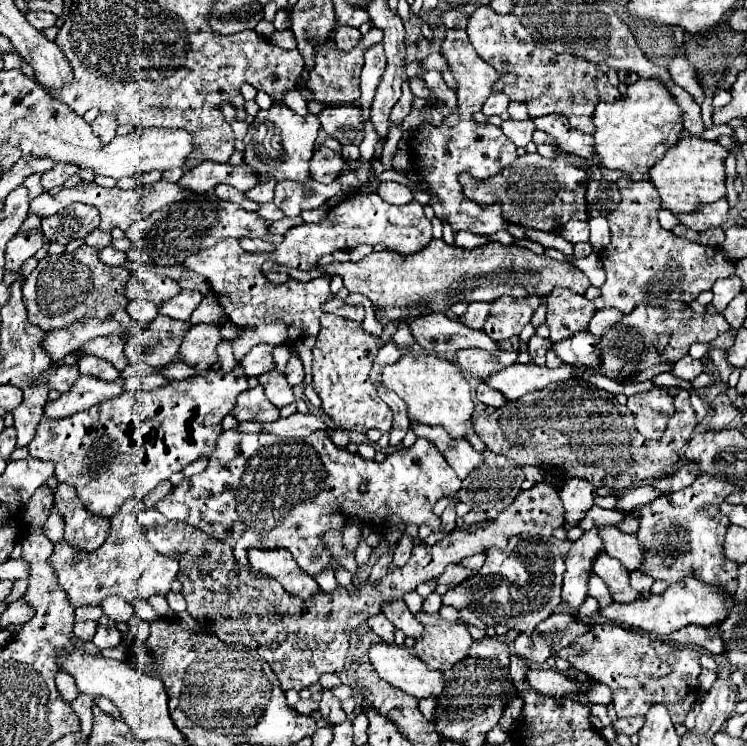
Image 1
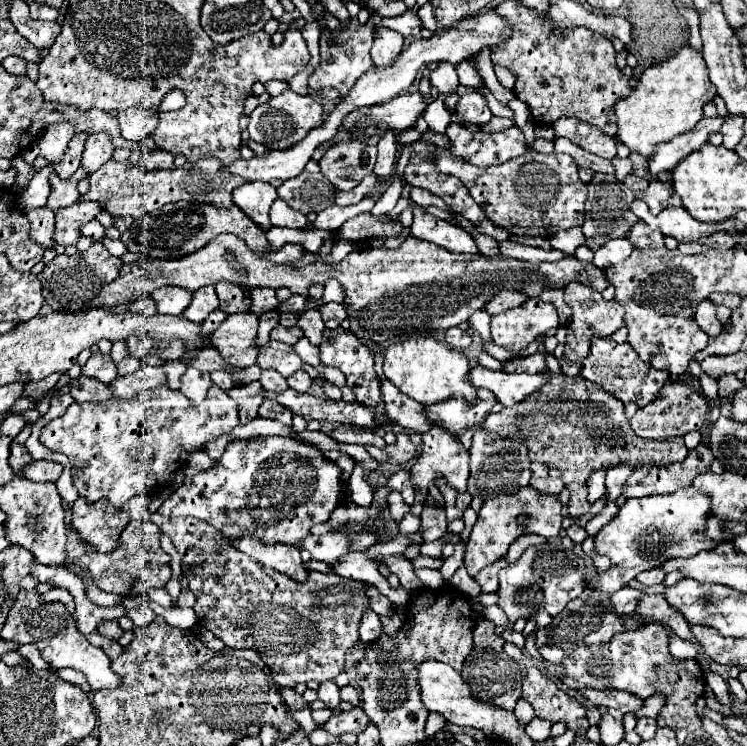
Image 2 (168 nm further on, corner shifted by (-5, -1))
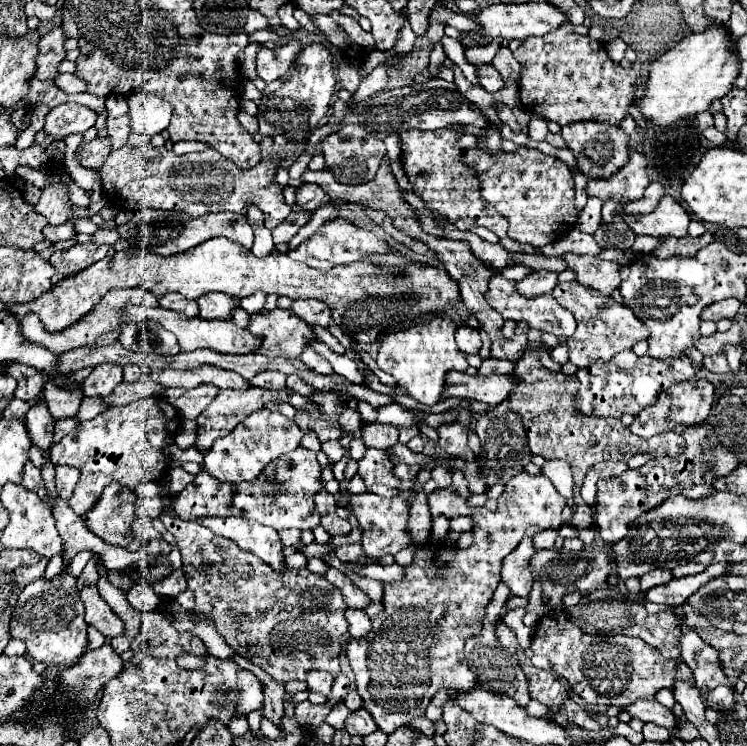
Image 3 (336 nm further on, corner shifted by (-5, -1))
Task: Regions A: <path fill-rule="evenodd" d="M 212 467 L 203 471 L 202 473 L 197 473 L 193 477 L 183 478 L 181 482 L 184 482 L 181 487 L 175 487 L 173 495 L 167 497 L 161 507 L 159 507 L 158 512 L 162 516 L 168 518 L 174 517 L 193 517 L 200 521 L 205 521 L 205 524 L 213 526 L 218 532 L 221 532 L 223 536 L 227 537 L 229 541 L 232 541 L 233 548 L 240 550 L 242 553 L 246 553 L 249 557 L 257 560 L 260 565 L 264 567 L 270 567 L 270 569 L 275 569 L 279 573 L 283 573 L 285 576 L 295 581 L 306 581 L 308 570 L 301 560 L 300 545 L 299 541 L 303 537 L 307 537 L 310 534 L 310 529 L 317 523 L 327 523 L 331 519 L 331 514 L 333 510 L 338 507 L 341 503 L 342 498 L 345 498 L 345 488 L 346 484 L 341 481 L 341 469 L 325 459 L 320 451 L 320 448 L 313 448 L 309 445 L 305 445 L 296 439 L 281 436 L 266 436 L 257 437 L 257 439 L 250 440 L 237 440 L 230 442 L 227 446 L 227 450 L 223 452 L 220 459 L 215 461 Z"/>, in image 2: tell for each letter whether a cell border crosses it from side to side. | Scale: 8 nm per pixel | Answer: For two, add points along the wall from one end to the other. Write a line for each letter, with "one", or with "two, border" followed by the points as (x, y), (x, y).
A: two, border (232, 541), (240, 536), (249, 534), (264, 541), (284, 542), (296, 545), (299, 548)

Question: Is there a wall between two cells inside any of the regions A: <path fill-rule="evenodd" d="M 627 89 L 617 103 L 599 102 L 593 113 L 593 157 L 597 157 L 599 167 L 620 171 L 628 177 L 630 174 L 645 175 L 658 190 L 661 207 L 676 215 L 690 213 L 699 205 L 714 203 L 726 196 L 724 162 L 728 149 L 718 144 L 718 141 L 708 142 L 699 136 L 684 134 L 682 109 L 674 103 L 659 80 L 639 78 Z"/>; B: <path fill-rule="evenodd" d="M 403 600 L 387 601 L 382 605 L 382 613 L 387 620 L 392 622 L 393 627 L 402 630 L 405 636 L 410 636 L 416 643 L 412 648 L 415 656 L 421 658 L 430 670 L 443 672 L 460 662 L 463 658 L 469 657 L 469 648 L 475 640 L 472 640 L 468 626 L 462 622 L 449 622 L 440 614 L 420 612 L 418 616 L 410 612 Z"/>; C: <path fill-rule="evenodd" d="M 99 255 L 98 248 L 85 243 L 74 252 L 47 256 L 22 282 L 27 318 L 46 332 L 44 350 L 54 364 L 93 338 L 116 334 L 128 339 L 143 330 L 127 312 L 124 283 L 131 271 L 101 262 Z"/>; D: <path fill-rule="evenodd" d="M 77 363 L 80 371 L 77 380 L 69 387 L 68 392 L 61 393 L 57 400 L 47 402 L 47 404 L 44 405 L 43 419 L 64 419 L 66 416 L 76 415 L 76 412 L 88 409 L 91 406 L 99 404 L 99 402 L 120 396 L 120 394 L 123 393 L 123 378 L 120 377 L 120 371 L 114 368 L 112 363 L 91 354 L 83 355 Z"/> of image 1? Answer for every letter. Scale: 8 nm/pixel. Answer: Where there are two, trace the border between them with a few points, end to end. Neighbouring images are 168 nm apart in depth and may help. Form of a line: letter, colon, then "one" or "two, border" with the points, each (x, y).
A: two, border (683, 133), (649, 168), (648, 176)
B: two, border (416, 616), (417, 621), (423, 627), (423, 633), (417, 641)
C: two, border (46, 332), (65, 328), (76, 321), (96, 318), (116, 320), (121, 326), (122, 335)
D: two, border (80, 373), (93, 375), (106, 381), (112, 381), (119, 377)

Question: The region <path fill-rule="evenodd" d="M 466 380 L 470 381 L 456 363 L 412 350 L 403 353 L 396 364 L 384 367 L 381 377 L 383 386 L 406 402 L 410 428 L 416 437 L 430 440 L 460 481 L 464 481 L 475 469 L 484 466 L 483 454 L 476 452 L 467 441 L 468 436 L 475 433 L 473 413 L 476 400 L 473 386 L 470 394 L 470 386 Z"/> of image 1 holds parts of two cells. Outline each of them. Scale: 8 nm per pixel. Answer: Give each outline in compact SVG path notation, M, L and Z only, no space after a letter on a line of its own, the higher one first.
M408 350L401 356L400 360L396 361L396 364L387 365L384 367L383 374L381 377L381 382L387 390L392 390L396 393L399 398L402 398L407 405L407 415L408 419L410 419L411 423L419 423L425 425L425 427L441 427L444 428L445 432L448 432L449 436L453 436L454 439L462 439L468 440L468 436L472 436L475 433L474 424L473 424L473 413L475 409L475 394L473 392L472 386L472 394L470 394L470 386L468 386L468 382L470 381L468 376L466 376L463 371L461 371L460 367L457 367L456 363L452 363L448 360L444 360L443 358L439 358L436 355L429 355L429 353L421 352L418 354L416 351Z
M411 423L410 428L416 437L424 437L436 446L460 481L464 481L475 469L484 466L483 454L476 452L467 440L454 439L453 436L449 436L444 428L425 427L419 423Z

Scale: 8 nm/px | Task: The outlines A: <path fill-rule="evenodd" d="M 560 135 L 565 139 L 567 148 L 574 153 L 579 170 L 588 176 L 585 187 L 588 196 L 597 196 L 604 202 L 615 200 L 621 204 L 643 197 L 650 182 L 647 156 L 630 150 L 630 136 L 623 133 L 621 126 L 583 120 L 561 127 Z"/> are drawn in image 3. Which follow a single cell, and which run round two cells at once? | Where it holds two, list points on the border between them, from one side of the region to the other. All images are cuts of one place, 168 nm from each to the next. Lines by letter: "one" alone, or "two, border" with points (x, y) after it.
A: two, border (629, 149), (627, 151), (628, 161), (626, 163), (608, 176), (591, 178), (589, 180)

